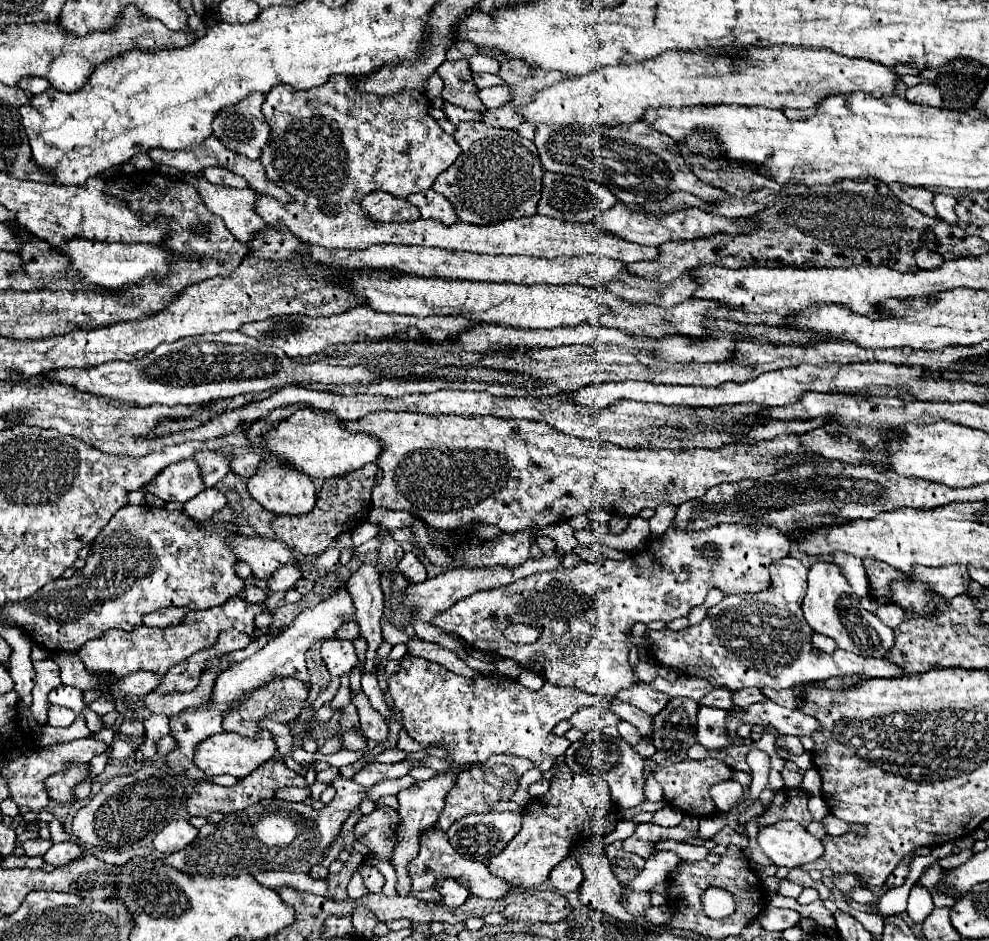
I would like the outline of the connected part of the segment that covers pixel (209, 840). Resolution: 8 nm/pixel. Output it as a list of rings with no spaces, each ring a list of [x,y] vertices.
[[[403,776],[395,780],[381,780],[373,788],[359,788],[353,779],[337,778],[333,782],[337,794],[321,810],[313,810],[303,802],[285,802],[279,798],[269,798],[265,802],[257,802],[257,806],[249,806],[249,810],[241,810],[241,818],[237,818],[237,812],[233,812],[217,824],[205,824],[199,830],[199,836],[187,848],[169,854],[163,862],[173,866],[175,870],[203,876],[255,876],[261,870],[309,872],[313,864],[321,862],[321,852],[339,834],[343,822],[349,818],[353,808],[359,808],[363,800],[377,802],[383,796],[399,794],[413,782],[415,780],[411,776]]]

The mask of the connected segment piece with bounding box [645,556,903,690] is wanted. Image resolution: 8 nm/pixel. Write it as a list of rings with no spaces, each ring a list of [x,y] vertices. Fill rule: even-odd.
[[[785,557],[774,561],[770,565],[771,586],[756,594],[735,594],[725,596],[719,604],[711,606],[707,610],[707,616],[701,624],[689,626],[687,630],[649,630],[645,634],[647,640],[647,656],[653,662],[659,662],[659,666],[669,666],[679,670],[681,674],[697,676],[707,680],[713,686],[729,686],[731,690],[741,690],[747,686],[755,688],[791,688],[795,684],[807,684],[815,680],[827,680],[831,676],[853,676],[861,674],[863,678],[895,678],[901,676],[901,668],[867,656],[857,656],[853,652],[835,650],[833,654],[827,654],[813,646],[813,630],[809,630],[809,624],[803,618],[801,602],[807,592],[807,568],[797,558]]]

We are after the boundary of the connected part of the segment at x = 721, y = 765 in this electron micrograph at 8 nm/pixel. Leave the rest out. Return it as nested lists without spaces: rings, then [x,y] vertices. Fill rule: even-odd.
[[[685,758],[675,764],[659,764],[657,770],[653,772],[653,778],[661,784],[663,794],[665,794],[665,802],[669,806],[683,810],[685,814],[707,816],[707,814],[715,812],[715,802],[709,796],[709,788],[721,780],[729,780],[731,772],[733,770],[725,762],[719,762],[715,758],[705,758],[705,760]]]

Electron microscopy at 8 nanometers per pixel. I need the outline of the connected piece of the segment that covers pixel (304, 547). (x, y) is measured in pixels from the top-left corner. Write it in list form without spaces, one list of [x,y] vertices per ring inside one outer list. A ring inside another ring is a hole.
[[[367,464],[361,470],[355,470],[351,474],[345,474],[341,478],[329,478],[325,480],[315,510],[303,516],[289,516],[289,514],[275,514],[271,520],[271,528],[277,534],[281,542],[285,542],[293,552],[305,554],[305,556],[319,556],[327,550],[331,542],[335,542],[335,536],[339,532],[349,530],[357,522],[363,522],[371,508],[371,490],[375,486],[379,468],[377,464]]]

